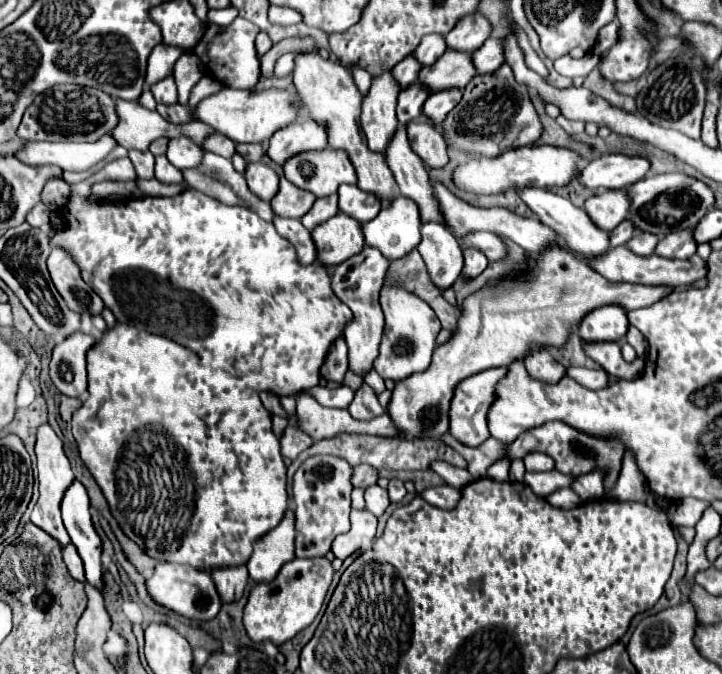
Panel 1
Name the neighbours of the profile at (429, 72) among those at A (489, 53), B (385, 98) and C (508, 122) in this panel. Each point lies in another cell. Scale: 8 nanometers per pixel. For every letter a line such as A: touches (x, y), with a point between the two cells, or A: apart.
A: touches (472, 65)
B: apart
C: touches (468, 82)

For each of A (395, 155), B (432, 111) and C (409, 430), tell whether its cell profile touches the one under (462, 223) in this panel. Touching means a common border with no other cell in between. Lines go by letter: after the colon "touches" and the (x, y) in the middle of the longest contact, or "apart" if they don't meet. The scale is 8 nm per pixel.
A: touches (438, 201)
B: apart
C: touches (543, 249)

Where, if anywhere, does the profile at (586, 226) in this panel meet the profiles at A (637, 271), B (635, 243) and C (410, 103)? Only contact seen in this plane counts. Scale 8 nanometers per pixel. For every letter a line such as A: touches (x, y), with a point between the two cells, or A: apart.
A: touches (598, 257)
B: apart
C: apart

